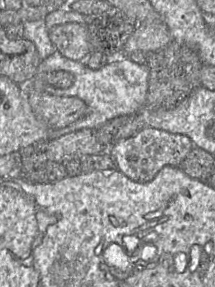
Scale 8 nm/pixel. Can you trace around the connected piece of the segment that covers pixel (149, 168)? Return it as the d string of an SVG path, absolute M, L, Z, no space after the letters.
M145 127L132 137L116 142L109 149L109 154L115 162L116 169L129 179L138 183L147 183L153 180L165 166L179 167L193 148L193 142L186 135Z

